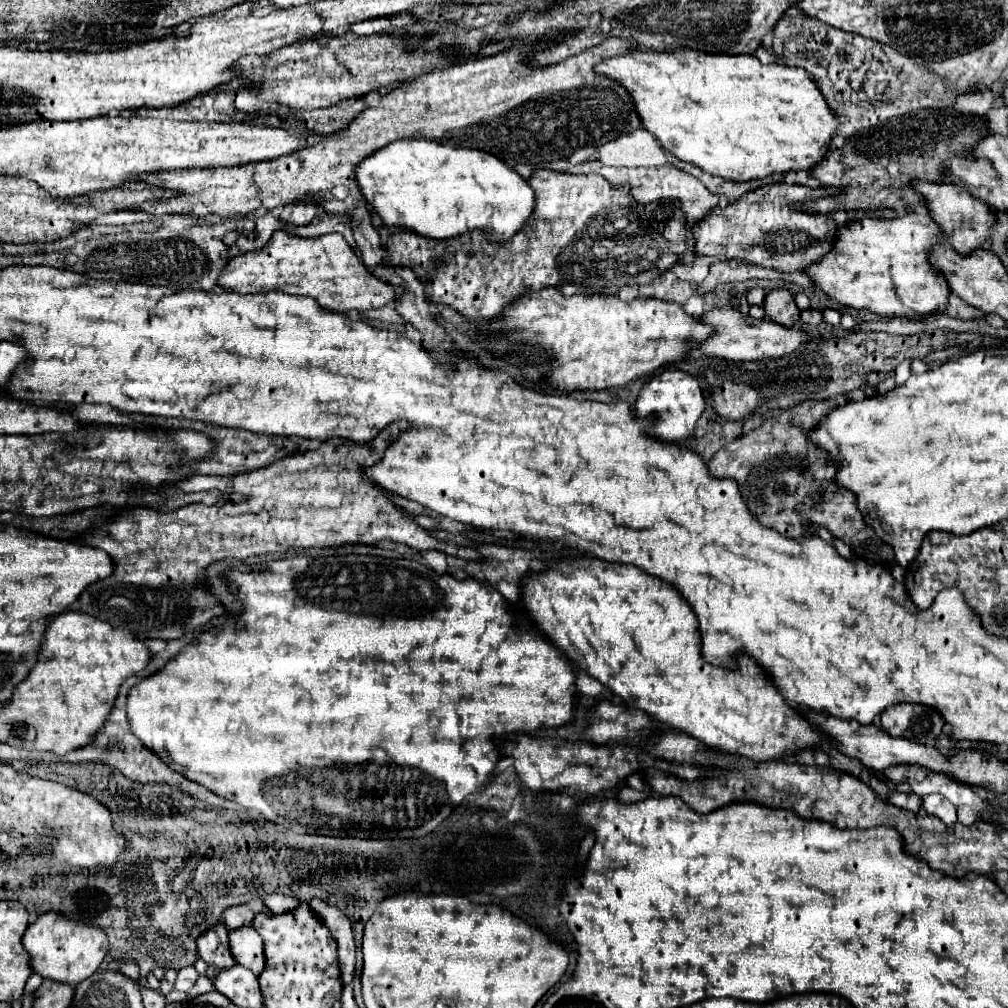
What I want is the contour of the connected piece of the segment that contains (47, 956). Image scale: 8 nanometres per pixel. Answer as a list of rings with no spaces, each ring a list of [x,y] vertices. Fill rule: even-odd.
[[[56,911],[38,915],[38,919],[26,929],[22,943],[32,957],[34,973],[42,975],[44,979],[70,985],[78,985],[80,981],[88,979],[100,967],[108,953],[108,937],[98,925],[88,925]]]

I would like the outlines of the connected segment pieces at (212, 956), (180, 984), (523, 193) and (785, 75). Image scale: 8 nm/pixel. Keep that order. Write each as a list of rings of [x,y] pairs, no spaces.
[[[216,923],[206,933],[196,937],[198,955],[214,967],[232,967],[234,959],[228,951],[228,931],[224,923]]]
[[[182,967],[180,971],[178,971],[178,977],[176,977],[176,989],[178,991],[188,991],[188,989],[192,989],[194,987],[194,983],[196,983],[196,979],[198,979],[198,971],[194,969],[194,967]]]
[[[400,139],[366,157],[354,171],[354,179],[366,203],[386,225],[402,225],[430,239],[450,239],[472,229],[482,229],[490,241],[506,241],[528,221],[536,195],[532,187],[506,163],[478,149],[452,147],[430,139]]]
[[[678,47],[672,53],[638,49],[598,63],[594,73],[614,79],[630,93],[642,127],[650,131],[668,153],[710,175],[732,181],[762,179],[800,169],[810,171],[828,153],[830,139],[836,131],[836,119],[832,119],[824,97],[804,71],[778,63],[764,65],[754,55],[722,55],[688,47]]]

